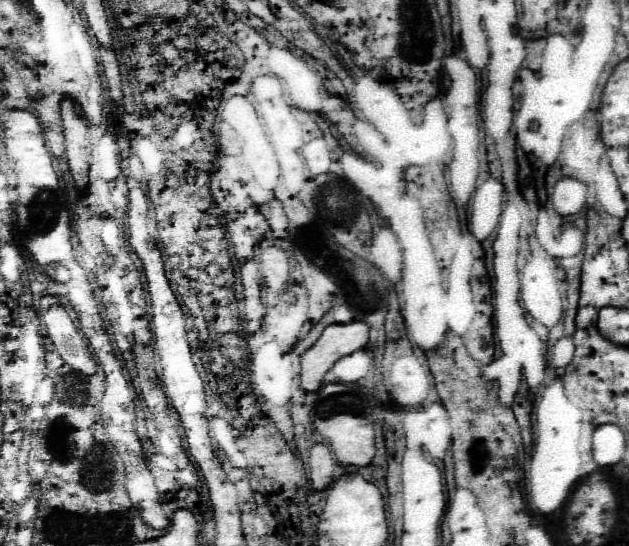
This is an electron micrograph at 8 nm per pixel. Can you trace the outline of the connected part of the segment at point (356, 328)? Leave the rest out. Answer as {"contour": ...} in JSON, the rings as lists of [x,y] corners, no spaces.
{"contour":[[[352,321],[346,325],[328,325],[320,339],[302,355],[300,383],[304,391],[318,391],[326,371],[344,355],[368,345],[368,325]]]}

